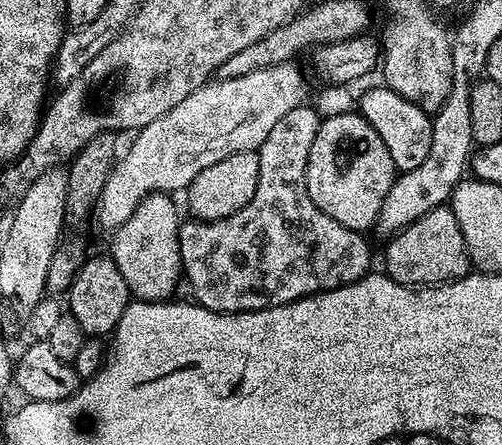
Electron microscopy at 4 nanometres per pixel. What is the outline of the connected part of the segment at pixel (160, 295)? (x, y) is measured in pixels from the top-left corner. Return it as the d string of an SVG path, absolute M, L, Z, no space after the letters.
M153 192L146 197L122 222L120 228L111 233L112 260L122 270L122 278L126 278L128 291L137 300L172 300L176 287L182 284L182 263L180 260L180 226L182 215L176 209L171 195Z

